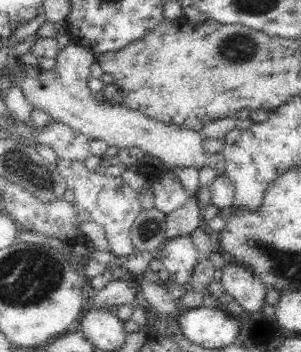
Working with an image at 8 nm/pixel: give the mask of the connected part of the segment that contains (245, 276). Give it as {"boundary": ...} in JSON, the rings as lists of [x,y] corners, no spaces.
{"boundary":[[[231,263],[220,271],[220,278],[222,286],[230,298],[236,299],[239,305],[248,312],[261,312],[265,307],[265,293],[267,293],[267,286],[260,280],[259,276],[252,273],[252,270],[239,263]]]}

